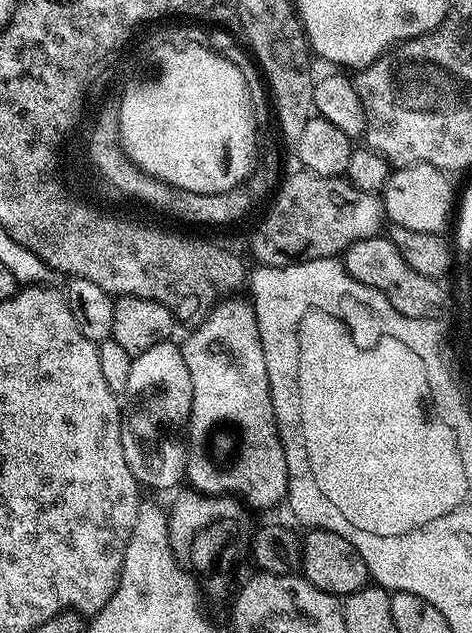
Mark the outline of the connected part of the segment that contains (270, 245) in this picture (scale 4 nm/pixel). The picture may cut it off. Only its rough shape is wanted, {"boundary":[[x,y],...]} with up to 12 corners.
{"boundary":[[299,172],[252,237],[259,264],[339,258],[381,232],[376,193]]}

